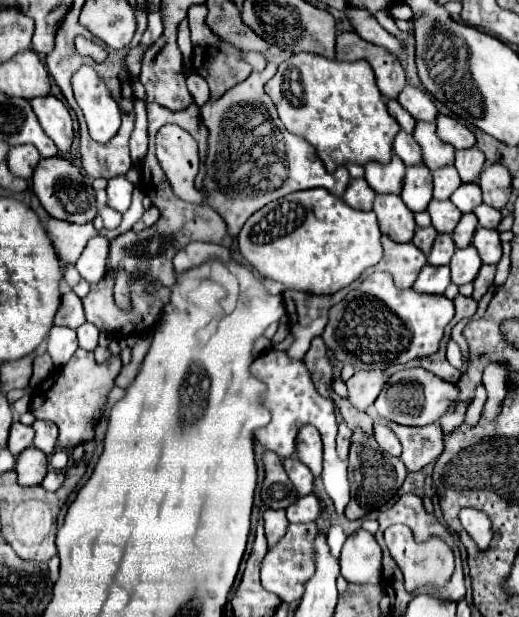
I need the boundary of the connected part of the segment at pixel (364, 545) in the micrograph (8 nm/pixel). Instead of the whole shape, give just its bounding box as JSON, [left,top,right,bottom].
[339,529,381,585]

